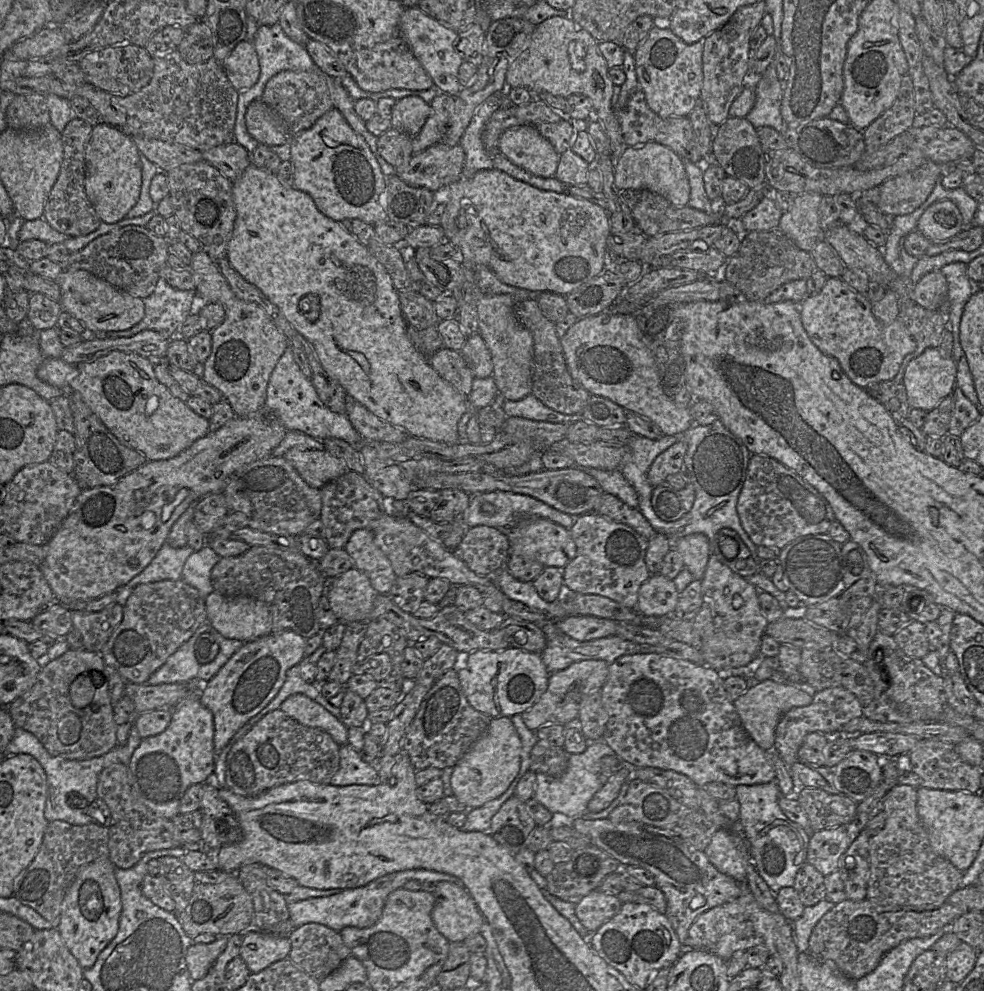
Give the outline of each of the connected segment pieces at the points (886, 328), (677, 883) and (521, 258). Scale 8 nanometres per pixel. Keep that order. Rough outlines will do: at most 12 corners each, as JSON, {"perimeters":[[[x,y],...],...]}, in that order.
{"perimeters":[[[840,277],[799,305],[811,342],[861,388],[916,348]],[[575,818],[623,866],[654,876],[682,945],[739,882],[672,831]],[[495,168],[445,190],[445,241],[566,296],[607,267],[609,217]]]}

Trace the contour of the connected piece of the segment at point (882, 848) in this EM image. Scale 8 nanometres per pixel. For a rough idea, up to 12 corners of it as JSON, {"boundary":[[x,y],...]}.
{"boundary":[[917,789],[885,795],[866,899],[933,909],[963,872],[931,848]]}

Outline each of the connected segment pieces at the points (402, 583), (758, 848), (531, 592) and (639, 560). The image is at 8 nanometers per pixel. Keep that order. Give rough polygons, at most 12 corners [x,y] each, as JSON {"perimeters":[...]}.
{"perimeters":[[[396,577],[389,594],[403,611],[414,613],[425,601],[430,578]],[[776,781],[736,787],[739,833],[774,894],[794,887],[811,837]],[[505,567],[491,578],[509,599],[538,610],[549,602],[532,582],[517,580]],[[595,513],[575,517],[564,591],[635,609],[648,539]]]}

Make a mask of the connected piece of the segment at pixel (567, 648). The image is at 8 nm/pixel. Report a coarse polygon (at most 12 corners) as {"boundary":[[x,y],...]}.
{"boundary":[[556,622],[535,624],[546,636],[540,656],[550,674],[578,661],[612,664],[640,653],[616,635],[578,641]]}

